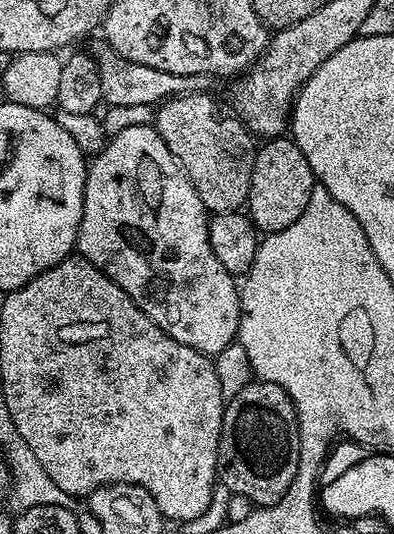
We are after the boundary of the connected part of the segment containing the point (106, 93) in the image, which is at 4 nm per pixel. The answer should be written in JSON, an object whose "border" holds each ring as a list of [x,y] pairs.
{"border":[[[105,41],[93,49],[93,56],[98,63],[98,74],[101,82],[102,102],[113,107],[141,107],[143,105],[154,106],[172,96],[179,96],[180,93],[210,92],[223,85],[222,80],[214,77],[212,73],[201,75],[173,75],[172,72],[160,71],[155,67],[148,67],[141,63],[125,59],[113,51],[111,45]]]}

